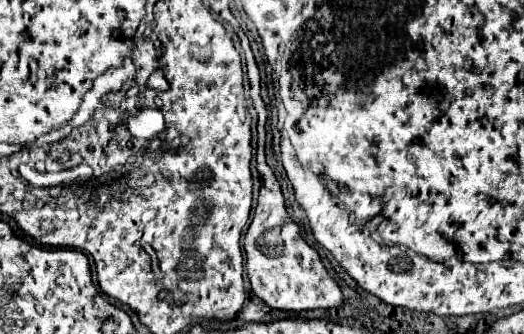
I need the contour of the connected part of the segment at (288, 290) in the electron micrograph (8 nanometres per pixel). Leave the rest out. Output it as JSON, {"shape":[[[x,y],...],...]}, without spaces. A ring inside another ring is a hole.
{"shape":[[[239,37],[244,55],[246,55],[246,67],[248,67],[248,79],[250,79],[250,95],[252,103],[258,111],[258,151],[256,151],[256,163],[258,173],[262,177],[262,189],[258,197],[258,205],[254,211],[254,219],[244,235],[244,251],[246,251],[246,273],[252,285],[252,291],[256,297],[260,297],[268,307],[282,309],[282,311],[308,311],[308,309],[330,309],[340,307],[344,301],[342,289],[334,281],[334,277],[326,271],[326,267],[320,261],[320,255],[316,249],[312,249],[300,235],[300,227],[290,219],[284,197],[278,185],[278,179],[274,177],[272,169],[266,163],[264,155],[264,125],[266,125],[266,105],[260,97],[260,73],[258,65],[254,61],[250,41],[247,37]]]}

